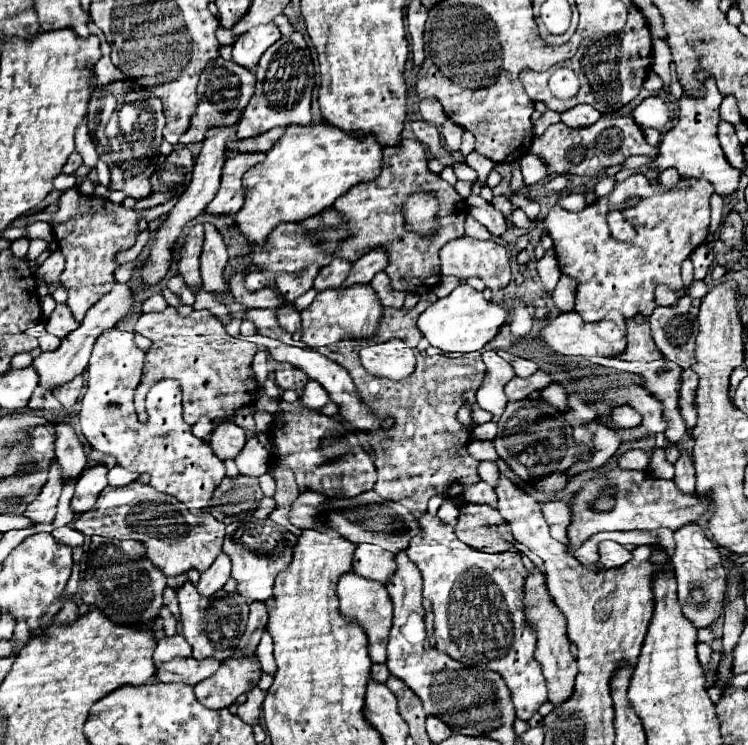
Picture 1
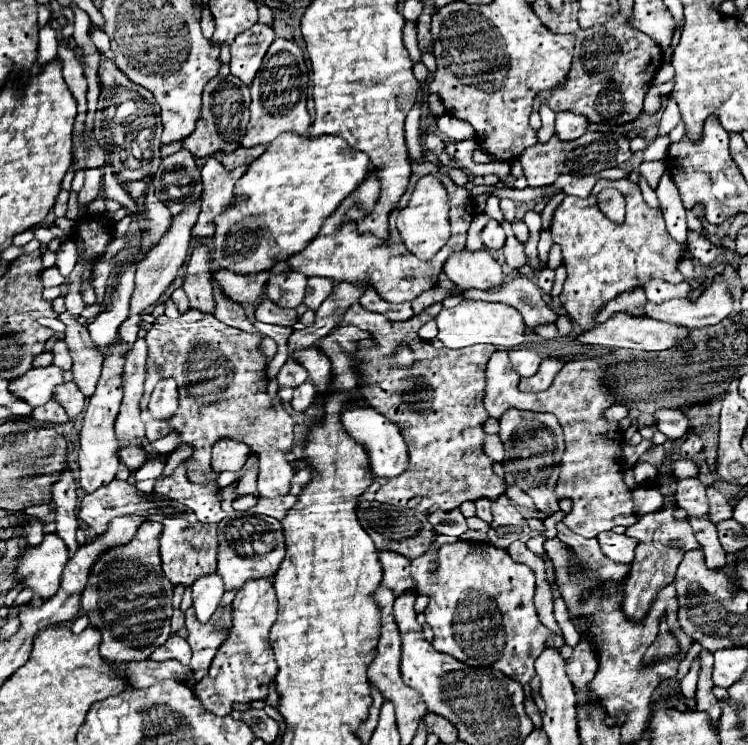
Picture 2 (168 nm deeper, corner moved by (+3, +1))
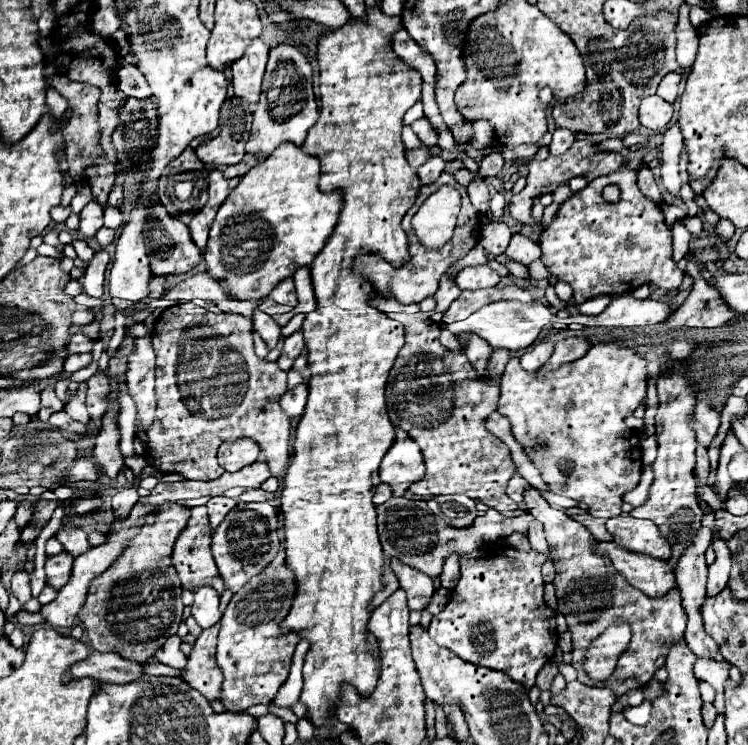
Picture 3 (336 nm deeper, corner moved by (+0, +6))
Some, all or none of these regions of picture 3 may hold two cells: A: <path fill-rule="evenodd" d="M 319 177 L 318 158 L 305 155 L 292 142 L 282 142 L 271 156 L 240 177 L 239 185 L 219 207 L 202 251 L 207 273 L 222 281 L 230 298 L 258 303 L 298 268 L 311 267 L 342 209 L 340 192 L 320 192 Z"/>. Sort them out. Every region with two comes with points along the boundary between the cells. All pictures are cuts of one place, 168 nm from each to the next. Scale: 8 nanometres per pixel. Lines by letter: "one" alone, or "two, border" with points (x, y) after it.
A: one

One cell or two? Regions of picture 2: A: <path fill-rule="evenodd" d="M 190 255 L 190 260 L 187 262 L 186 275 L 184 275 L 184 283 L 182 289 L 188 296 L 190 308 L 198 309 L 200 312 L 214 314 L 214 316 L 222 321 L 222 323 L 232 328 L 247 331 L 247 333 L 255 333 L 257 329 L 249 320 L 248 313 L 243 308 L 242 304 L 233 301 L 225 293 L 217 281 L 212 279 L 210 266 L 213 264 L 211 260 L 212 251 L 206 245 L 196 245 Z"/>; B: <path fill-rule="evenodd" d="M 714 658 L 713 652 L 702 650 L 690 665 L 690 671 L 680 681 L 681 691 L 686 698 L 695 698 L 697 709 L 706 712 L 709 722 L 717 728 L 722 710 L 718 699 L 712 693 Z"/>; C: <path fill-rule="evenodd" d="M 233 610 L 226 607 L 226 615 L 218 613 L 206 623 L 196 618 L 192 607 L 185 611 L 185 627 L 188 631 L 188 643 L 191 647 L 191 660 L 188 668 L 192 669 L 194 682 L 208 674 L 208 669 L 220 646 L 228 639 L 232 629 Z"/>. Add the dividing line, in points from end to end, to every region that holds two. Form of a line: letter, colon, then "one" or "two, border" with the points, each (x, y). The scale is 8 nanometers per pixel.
A: two, border (212, 279), (210, 281), (210, 289), (214, 302), (213, 313)
B: two, border (699, 656), (700, 669), (696, 681), (695, 697)
C: one

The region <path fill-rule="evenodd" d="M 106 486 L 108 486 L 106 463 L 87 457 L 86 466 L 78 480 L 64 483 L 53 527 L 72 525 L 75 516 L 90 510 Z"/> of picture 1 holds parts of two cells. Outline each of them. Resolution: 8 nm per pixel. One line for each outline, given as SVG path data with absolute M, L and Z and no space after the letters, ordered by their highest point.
M87 457L86 466L75 483L74 496L70 502L70 508L74 515L78 516L84 511L90 510L106 486L108 486L106 463Z
M76 481L64 483L64 487L62 488L62 494L59 497L58 512L56 514L53 527L72 525L75 519L75 515L71 511L70 502L74 496L75 483Z

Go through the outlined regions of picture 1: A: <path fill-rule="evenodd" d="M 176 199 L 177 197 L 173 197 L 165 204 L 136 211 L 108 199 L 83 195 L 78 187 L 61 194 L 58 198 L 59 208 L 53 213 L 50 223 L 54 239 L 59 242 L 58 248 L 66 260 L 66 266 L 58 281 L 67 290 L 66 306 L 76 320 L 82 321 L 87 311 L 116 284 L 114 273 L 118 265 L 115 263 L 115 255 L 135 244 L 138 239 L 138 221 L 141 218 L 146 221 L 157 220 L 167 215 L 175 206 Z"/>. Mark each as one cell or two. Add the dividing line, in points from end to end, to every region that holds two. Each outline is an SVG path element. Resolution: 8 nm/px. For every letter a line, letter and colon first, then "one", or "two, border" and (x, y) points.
A: one

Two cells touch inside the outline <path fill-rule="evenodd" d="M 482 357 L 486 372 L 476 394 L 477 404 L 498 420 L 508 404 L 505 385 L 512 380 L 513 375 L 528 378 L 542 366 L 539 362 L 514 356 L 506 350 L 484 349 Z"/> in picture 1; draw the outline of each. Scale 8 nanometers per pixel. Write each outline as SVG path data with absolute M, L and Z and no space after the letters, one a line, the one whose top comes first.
M484 349L482 357L486 372L476 394L477 404L498 420L508 404L504 389L512 380L513 369L511 363L501 358L496 350Z
M498 350L498 354L501 356L501 358L504 358L506 362L511 363L513 375L520 376L520 378L528 378L542 368L539 362L530 359L526 360L526 358L520 358L519 356L514 356L506 350Z

